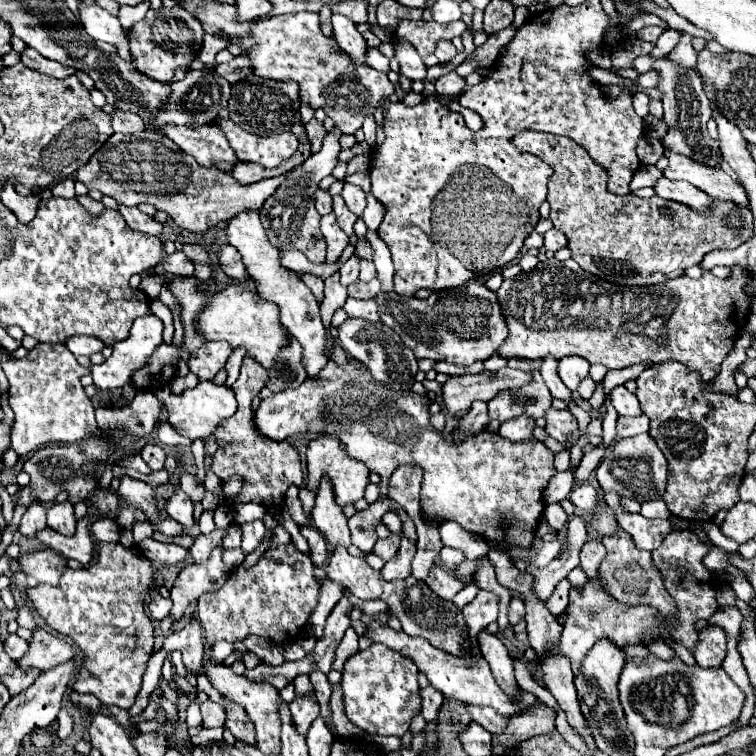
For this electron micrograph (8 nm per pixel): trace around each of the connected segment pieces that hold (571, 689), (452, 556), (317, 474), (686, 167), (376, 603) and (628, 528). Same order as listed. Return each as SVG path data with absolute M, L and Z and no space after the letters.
M549 656L541 664L541 672L543 672L543 682L545 682L547 690L555 696L561 710L567 714L569 724L573 724L573 728L581 734L581 738L585 740L585 744L589 748L595 748L595 740L593 740L589 728L585 726L585 718L579 708L577 690L573 684L571 662L563 660L563 656Z
M445 546L439 552L439 564L441 564L441 568L447 568L449 572L453 572L461 564L463 558L465 558L465 554L461 550L455 550L455 548L447 548Z
M323 434L323 436L309 442L309 446L307 446L307 470L309 470L307 488L313 490L313 492L317 492L319 482L321 482L323 476L331 478L331 486L333 486L333 492L335 492L335 502L339 506L347 506L347 504L353 504L359 498L363 498L363 492L365 492L365 488L369 484L367 466L357 462L357 460L351 460L345 454L345 450L341 448L339 440L335 436L329 436L329 434Z
M665 150L665 158L669 158L669 168L663 172L671 180L687 180L711 198L731 200L735 204L747 206L747 192L741 184L737 184L729 174L725 174L721 168L703 166L687 156L679 156L675 152Z
M349 594L349 600L352 606L361 608L364 615L372 616L388 610L385 602L381 600L362 601L352 594Z
M605 492L603 494L603 500L615 508L617 512L617 518L619 518L619 526L633 538L633 544L639 548L639 550L649 550L653 552L655 548L659 548L659 544L663 542L663 538L673 530L673 522L671 520L649 520L649 518L643 518L641 514L631 514L631 512L625 512L619 504L619 494L611 494L611 492Z

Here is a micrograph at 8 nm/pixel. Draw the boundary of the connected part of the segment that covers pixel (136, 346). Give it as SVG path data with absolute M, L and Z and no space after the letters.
M153 314L145 316L145 318L137 318L133 322L131 334L127 340L113 344L113 354L103 362L103 364L93 364L89 366L93 383L101 390L113 390L113 388L123 388L129 380L131 380L131 372L139 370L143 364L147 364L147 360L151 358L151 354L155 352L155 348L163 342L163 322L159 318L155 318Z

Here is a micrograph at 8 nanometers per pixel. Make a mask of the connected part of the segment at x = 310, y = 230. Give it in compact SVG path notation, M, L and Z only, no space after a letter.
M333 128L325 136L321 150L311 154L297 168L293 168L287 174L287 180L279 186L279 190L275 190L275 194L271 194L265 200L265 204L261 208L263 228L265 228L271 244L275 244L279 250L299 250L315 264L321 264L325 260L325 240L323 240L321 230L319 230L321 216L315 210L315 198L313 196L319 188L319 182L325 176L329 176L339 162L339 152L341 152L339 138L341 138L341 132L337 128Z

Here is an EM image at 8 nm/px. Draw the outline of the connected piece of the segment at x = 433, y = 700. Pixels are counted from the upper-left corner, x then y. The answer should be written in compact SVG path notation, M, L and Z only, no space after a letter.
M421 688L423 692L423 704L421 704L421 712L425 716L425 720L433 720L435 714L439 712L441 704L443 704L443 694L437 688Z

